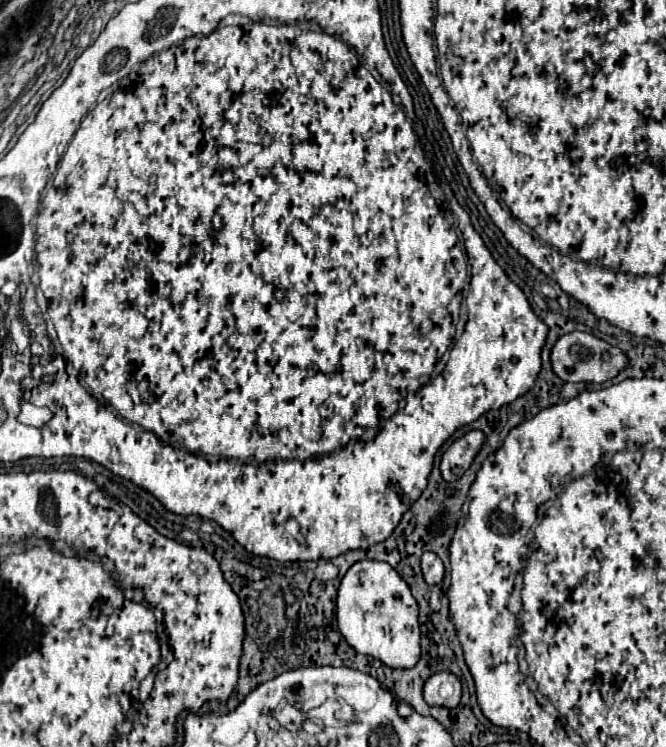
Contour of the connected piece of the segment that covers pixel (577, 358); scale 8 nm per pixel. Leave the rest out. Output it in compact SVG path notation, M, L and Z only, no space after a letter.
M572 331L572 333L562 335L550 351L550 361L552 361L552 371L562 381L574 381L574 383L578 383L578 381L604 383L604 381L616 377L628 363L626 355L620 349L594 337L592 333L582 333L582 331Z

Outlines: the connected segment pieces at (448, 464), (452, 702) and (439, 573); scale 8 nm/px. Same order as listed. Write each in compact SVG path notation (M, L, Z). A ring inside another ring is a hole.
M470 431L464 437L456 439L442 455L440 461L440 473L444 481L456 481L462 477L462 473L470 467L474 455L480 451L484 443L482 431Z
M434 673L426 683L424 683L424 701L432 707L456 707L462 697L462 687L460 679L452 673Z
M436 553L422 555L422 575L426 583L440 583L444 577L444 565Z

